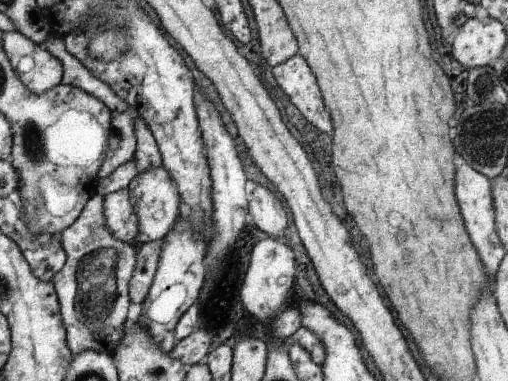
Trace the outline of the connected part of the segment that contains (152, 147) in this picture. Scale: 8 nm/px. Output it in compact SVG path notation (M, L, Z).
M136 118L136 140L139 146L136 149L135 161L138 174L144 174L152 168L163 166L163 158L156 144L153 131L142 118Z

